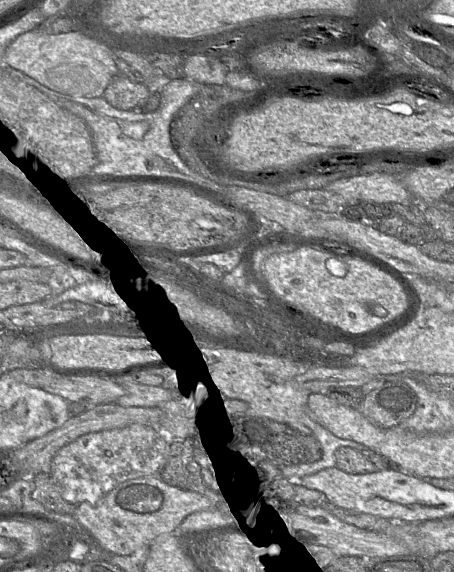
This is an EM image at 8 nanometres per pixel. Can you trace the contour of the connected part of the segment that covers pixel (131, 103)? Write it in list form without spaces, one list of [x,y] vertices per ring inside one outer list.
[[[124,75],[113,76],[103,94],[108,103],[124,111],[141,108],[149,96],[150,90],[145,84],[133,82]]]

